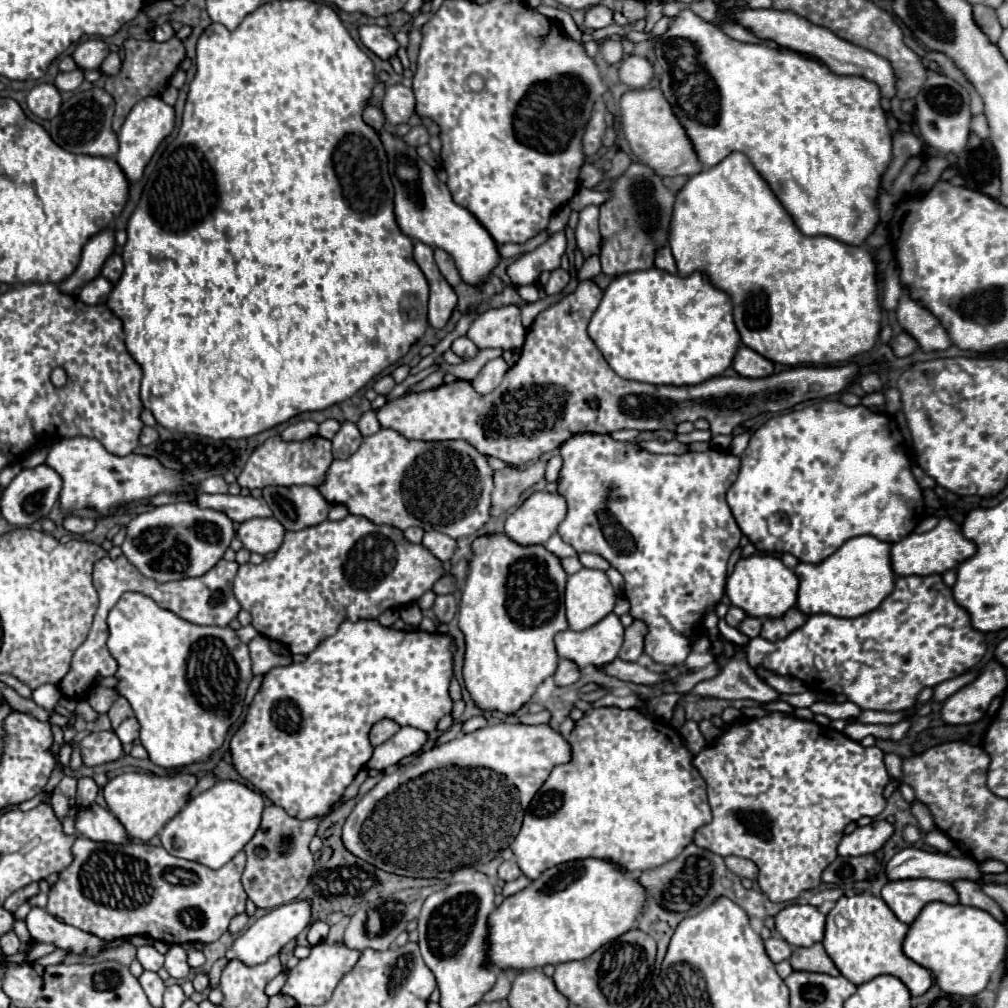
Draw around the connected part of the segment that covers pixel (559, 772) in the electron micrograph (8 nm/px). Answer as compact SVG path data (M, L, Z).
M602 706L602 708L590 708L584 712L584 716L574 724L570 736L566 738L570 748L572 748L572 758L570 762L562 764L562 766L556 766L548 780L542 784L542 790L536 792L536 796L532 798L526 814L524 814L524 822L522 822L522 830L520 834L516 836L516 840L510 844L516 860L518 860L518 866L520 870L536 880L546 868L552 868L552 866L558 866L562 862L570 862L570 860L580 860L580 858L608 858L612 862L616 862L622 870L626 870L628 874L632 872L644 872L644 870L650 870L650 868L656 868L656 866L662 866L670 860L674 860L694 838L694 832L708 824L712 820L712 812L710 812L710 806L708 806L708 798L706 798L706 782L704 778L698 774L698 770L694 768L692 764L692 754L686 750L684 746L684 740L682 736L672 728L668 726L666 722L658 720L658 718L646 718L640 710L636 708L628 708L628 710L622 710L622 708L616 708L616 706Z

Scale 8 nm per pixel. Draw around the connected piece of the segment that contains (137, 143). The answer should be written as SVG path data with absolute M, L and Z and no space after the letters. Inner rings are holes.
M148 96L148 98L142 98L132 110L130 114L126 116L124 124L122 124L122 130L118 132L118 140L120 140L120 150L116 154L116 162L120 164L120 168L124 170L124 174L128 176L130 182L136 182L146 164L150 162L152 154L156 152L158 144L174 130L174 124L176 124L176 112L172 106L168 106L160 96Z

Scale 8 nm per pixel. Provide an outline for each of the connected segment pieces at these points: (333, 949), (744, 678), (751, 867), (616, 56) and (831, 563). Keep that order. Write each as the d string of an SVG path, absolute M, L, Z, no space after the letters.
M334 944L334 946L314 946L310 956L300 960L296 968L290 970L290 978L282 988L282 994L292 996L298 1004L324 1004L330 1000L330 994L334 992L334 986L340 982L342 974L346 974L346 970L350 970L350 966L354 966L354 962L360 958L358 950L350 950L342 944Z
M738 646L734 656L726 660L718 676L696 684L688 694L712 696L724 700L740 700L740 698L750 698L758 702L778 700L778 692L756 676L754 668L746 660L746 654Z
M728 856L724 860L726 860L728 870L732 870L734 874L738 874L740 878L750 878L750 880L758 878L758 866L752 860L738 858L738 856Z
M608 40L604 42L604 46L600 48L604 60L608 64L618 64L622 58L624 58L624 50L622 50L622 44L618 40Z
M856 536L844 542L832 556L820 564L800 562L794 572L800 580L796 606L804 614L832 614L838 618L858 618L874 608L894 590L894 570L890 564L890 546L874 536Z

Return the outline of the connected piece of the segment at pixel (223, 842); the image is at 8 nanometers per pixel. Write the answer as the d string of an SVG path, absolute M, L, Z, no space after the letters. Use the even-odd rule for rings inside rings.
M232 780L216 782L210 790L198 794L190 800L160 832L162 846L186 860L200 862L208 868L222 868L230 862L260 826L260 814L264 810L264 800L258 792Z

